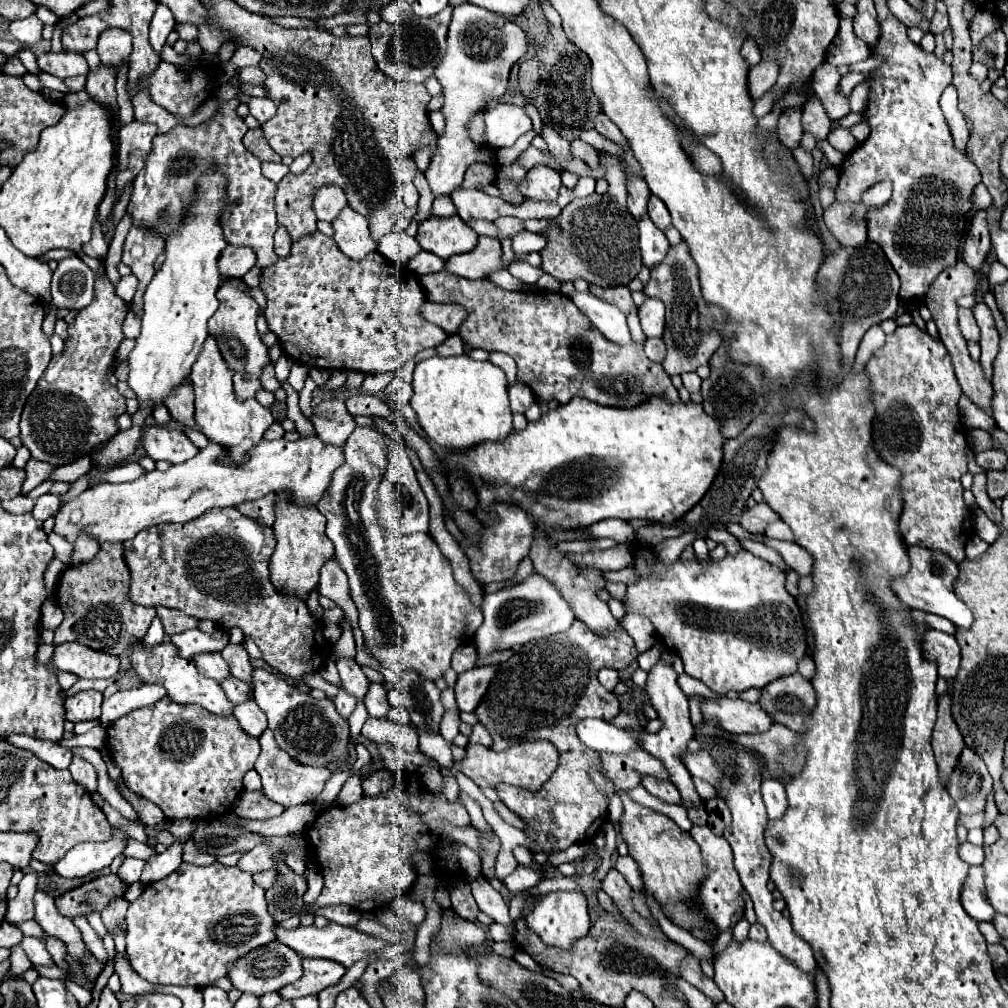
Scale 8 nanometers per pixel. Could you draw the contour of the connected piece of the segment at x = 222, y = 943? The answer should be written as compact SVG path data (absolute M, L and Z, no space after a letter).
M182 863L168 877L154 881L144 887L140 899L130 903L126 913L126 951L136 973L150 983L164 985L192 985L198 989L228 975L228 967L252 949L266 945L276 939L274 919L266 909L264 889L252 881L252 873L240 867L226 867L222 863L212 863L208 867L198 867Z

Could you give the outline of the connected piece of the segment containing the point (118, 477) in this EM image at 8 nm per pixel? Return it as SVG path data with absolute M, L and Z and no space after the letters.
M124 463L122 467L114 467L108 471L90 471L90 483L98 483L98 481L110 481L110 483L118 483L118 481L132 481L142 477L146 471L138 465L138 463Z

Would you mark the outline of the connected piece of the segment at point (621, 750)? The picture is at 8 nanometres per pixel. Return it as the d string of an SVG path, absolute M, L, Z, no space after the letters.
M582 719L578 723L578 735L580 735L580 741L594 751L626 755L640 749L638 741L632 739L628 731L618 729L612 723L602 719Z

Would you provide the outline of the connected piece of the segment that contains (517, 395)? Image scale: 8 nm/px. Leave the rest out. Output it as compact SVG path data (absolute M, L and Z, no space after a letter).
M522 381L512 383L508 387L508 395L510 395L510 409L512 409L512 413L524 413L534 403L532 389L526 383L522 383Z

